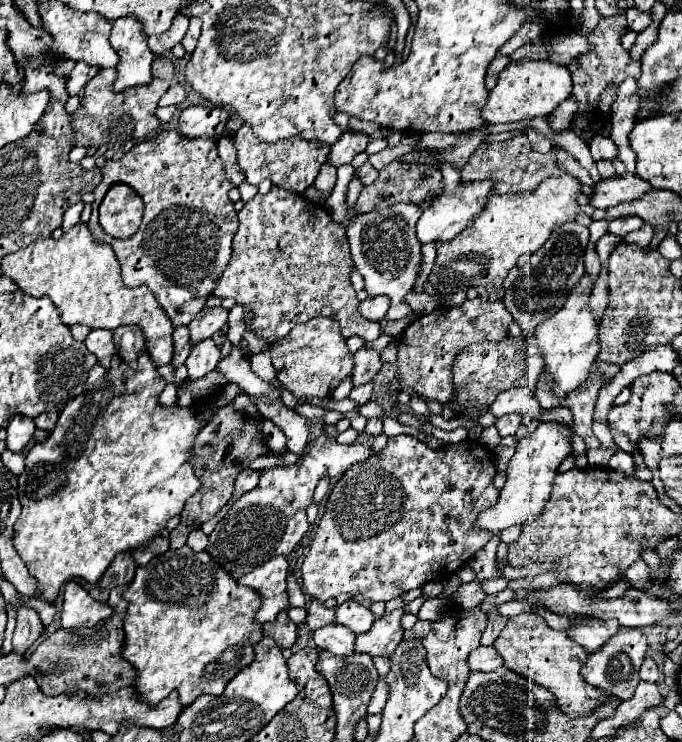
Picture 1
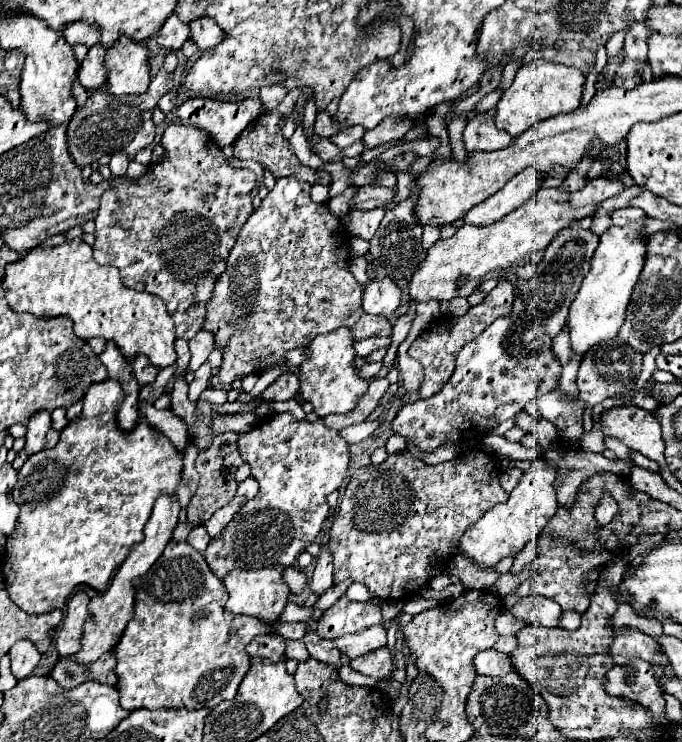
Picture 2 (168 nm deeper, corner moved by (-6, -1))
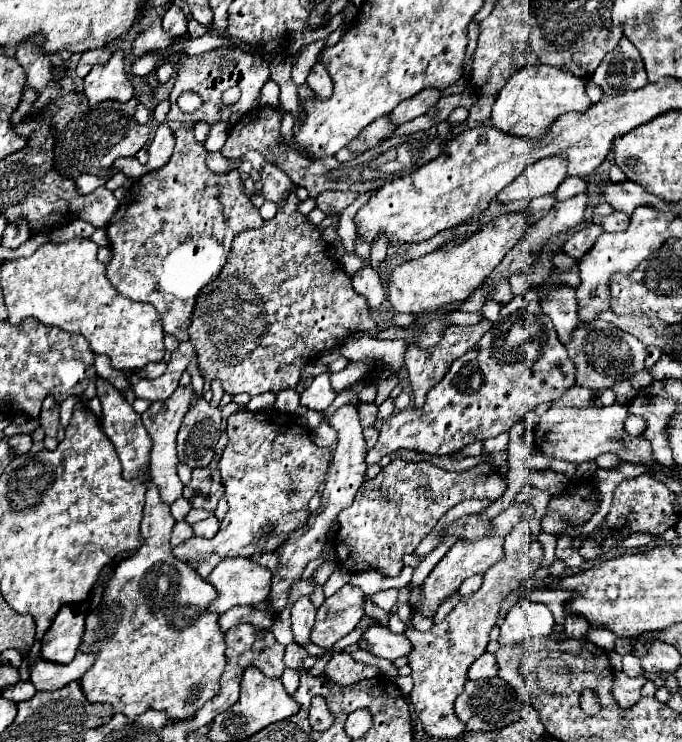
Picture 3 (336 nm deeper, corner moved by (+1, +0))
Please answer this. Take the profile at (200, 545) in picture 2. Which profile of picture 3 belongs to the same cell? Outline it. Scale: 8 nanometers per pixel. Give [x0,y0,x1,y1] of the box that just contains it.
[171,521,193,547]

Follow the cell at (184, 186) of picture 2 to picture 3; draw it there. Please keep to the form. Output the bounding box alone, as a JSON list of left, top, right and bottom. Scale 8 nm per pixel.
[105,127,263,341]

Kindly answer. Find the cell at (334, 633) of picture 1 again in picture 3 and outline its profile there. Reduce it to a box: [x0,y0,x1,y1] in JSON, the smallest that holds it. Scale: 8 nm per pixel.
[361,625,409,661]

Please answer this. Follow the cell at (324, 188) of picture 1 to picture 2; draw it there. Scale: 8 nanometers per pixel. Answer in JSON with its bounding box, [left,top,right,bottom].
[312,136,340,163]

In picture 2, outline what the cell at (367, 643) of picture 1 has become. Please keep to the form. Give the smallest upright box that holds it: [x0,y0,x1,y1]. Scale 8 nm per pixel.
[350,648,392,678]

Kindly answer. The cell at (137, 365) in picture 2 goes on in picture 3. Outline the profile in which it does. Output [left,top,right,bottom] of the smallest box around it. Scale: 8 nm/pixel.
[137,361,165,379]

